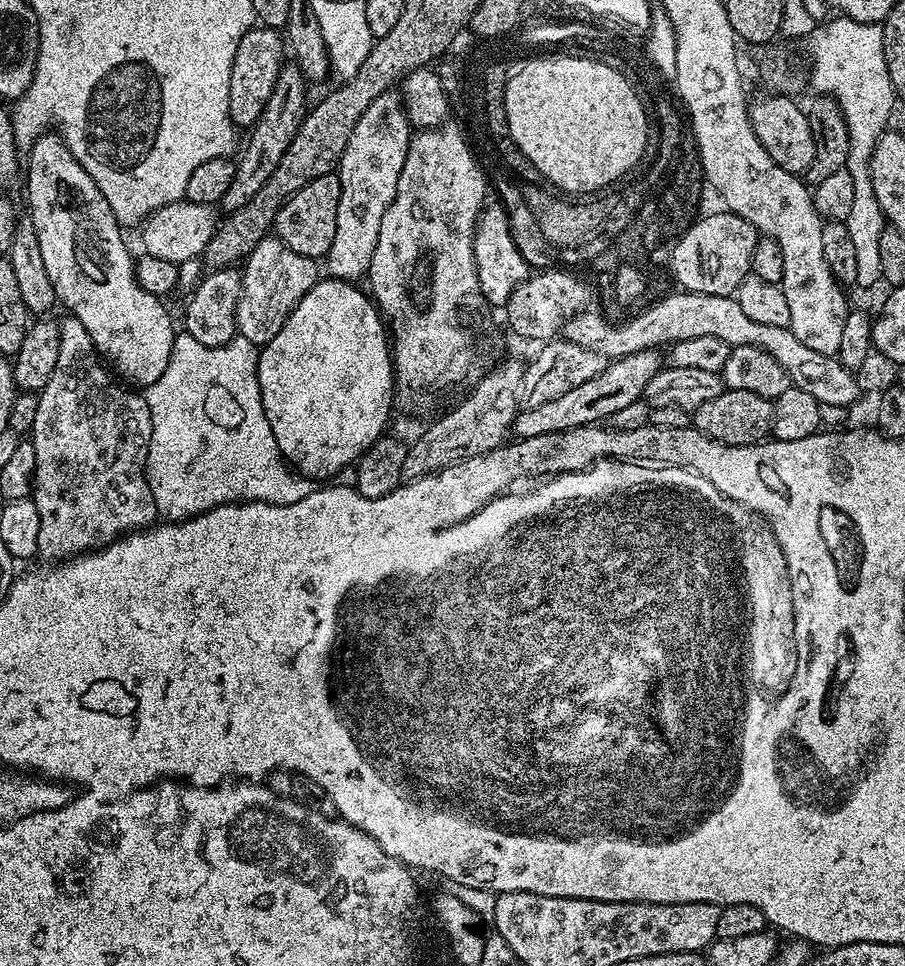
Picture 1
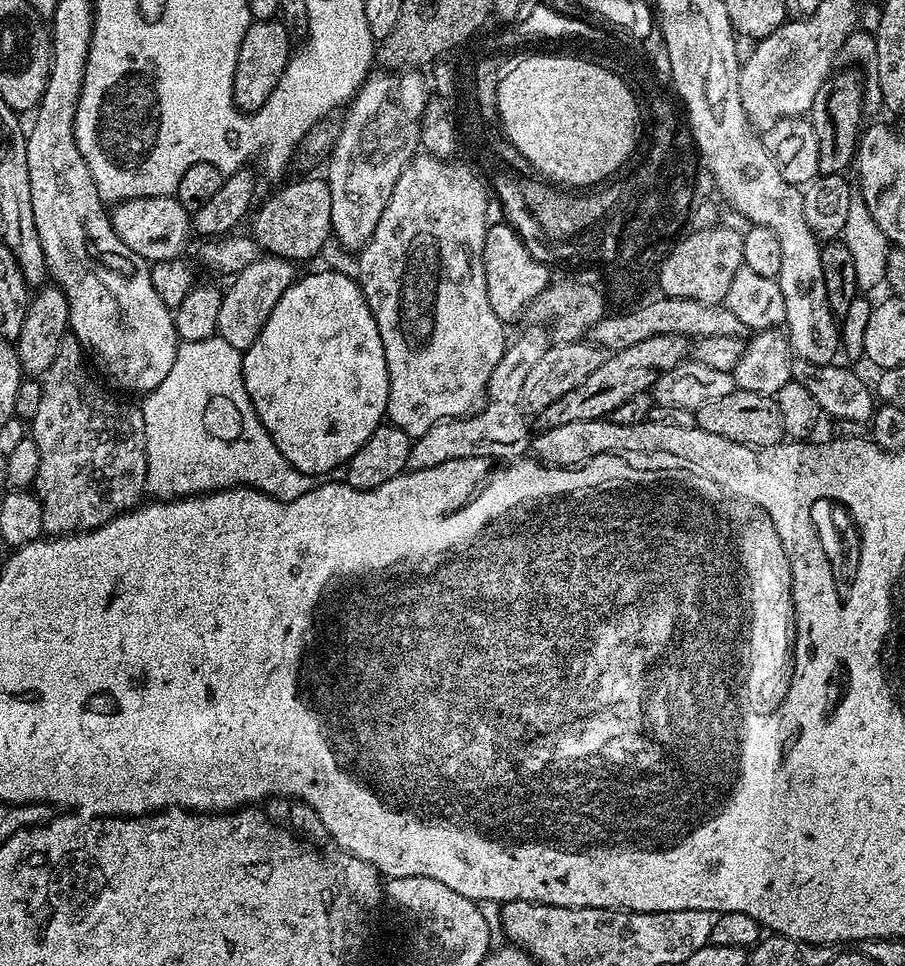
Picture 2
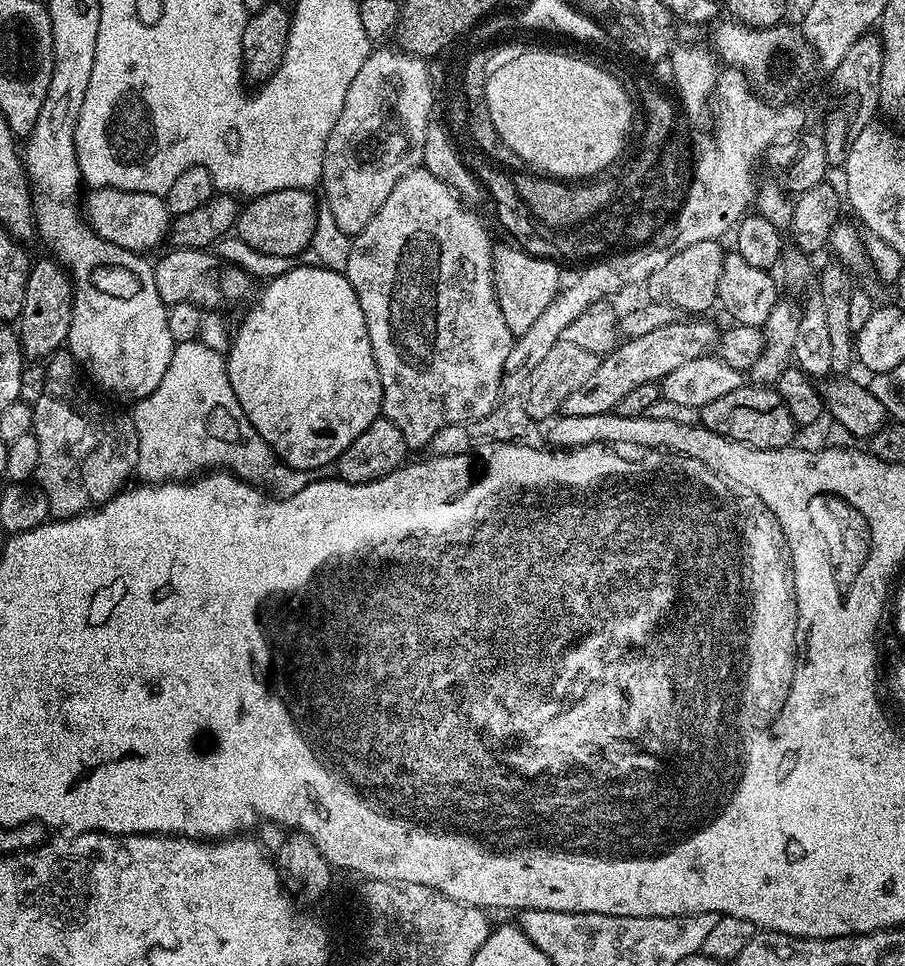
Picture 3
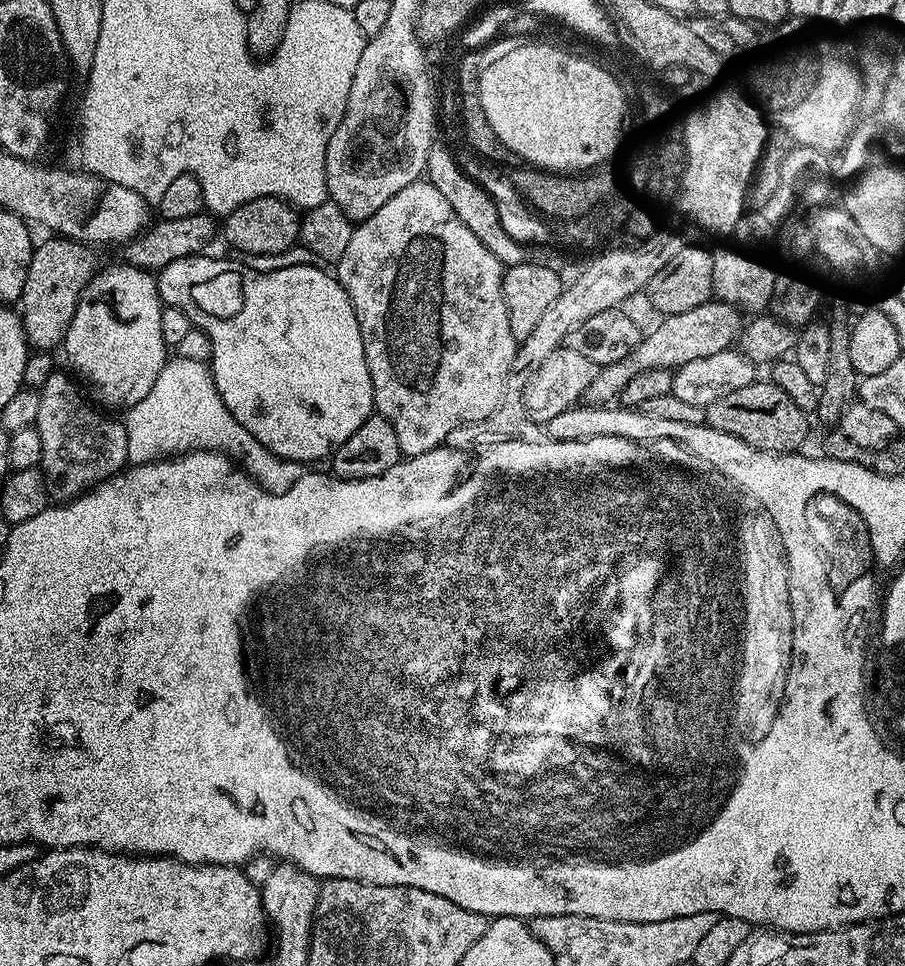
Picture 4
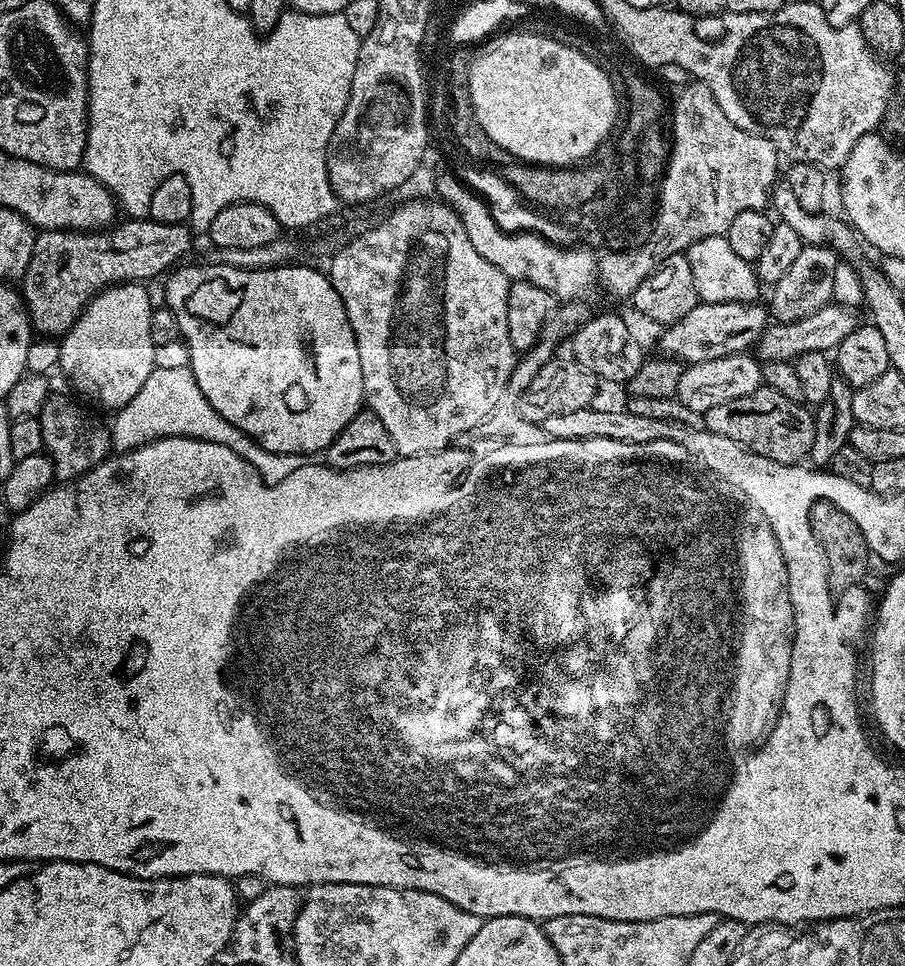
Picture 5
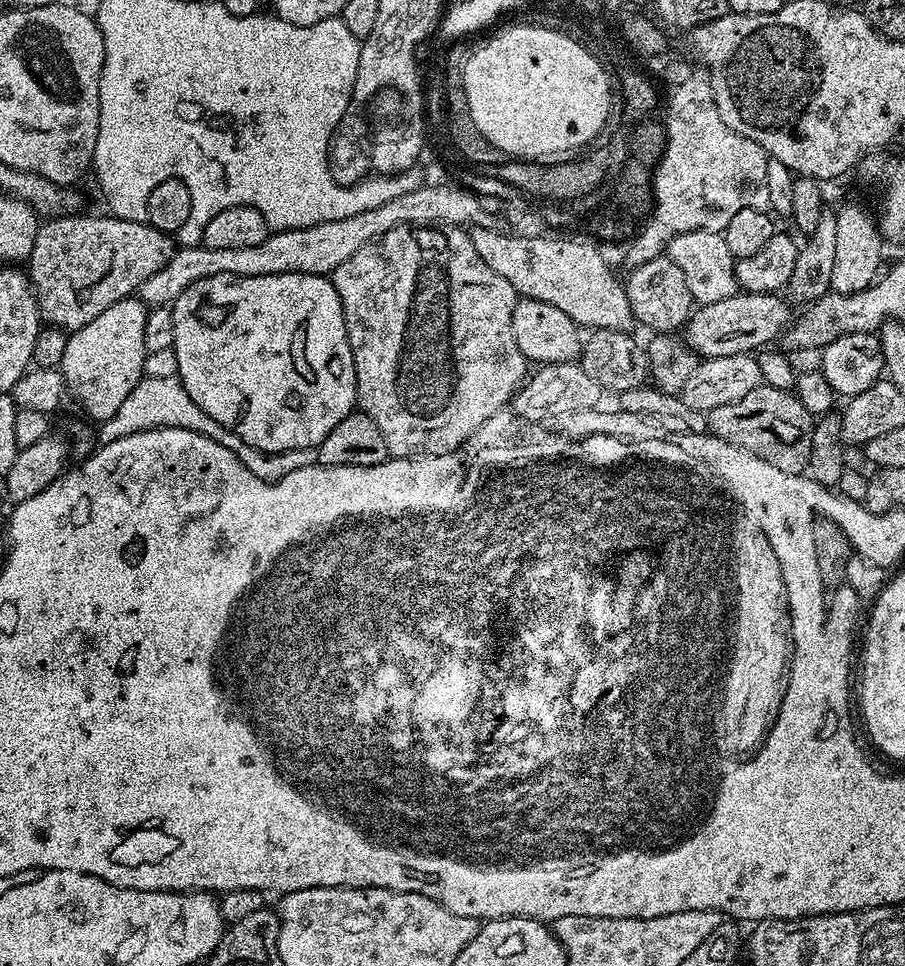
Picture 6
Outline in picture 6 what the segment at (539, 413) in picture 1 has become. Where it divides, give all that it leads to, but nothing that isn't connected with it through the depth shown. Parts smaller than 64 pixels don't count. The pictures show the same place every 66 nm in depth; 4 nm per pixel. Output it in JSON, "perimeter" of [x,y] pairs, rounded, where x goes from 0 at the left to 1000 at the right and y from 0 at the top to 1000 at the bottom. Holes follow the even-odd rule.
{"perimeter":[[[814,300],[798,313],[772,316],[760,328],[754,341],[754,350],[775,371],[798,371],[807,366],[831,366],[859,351],[871,339],[877,323],[871,320],[872,312],[856,302],[833,303]]]}

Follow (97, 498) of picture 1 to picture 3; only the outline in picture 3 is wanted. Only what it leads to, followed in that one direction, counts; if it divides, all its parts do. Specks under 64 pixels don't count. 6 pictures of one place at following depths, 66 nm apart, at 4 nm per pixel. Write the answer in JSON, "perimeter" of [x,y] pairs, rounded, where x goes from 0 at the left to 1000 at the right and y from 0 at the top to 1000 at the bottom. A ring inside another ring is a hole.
{"perimeter":[[[74,362],[62,364],[52,374],[51,380],[53,386],[46,412],[42,412],[42,416],[34,419],[36,429],[34,446],[39,447],[42,453],[42,487],[38,497],[51,511],[54,531],[63,538],[72,538],[78,534],[91,534],[137,508],[145,498],[141,496],[150,493],[152,449],[145,430],[137,428],[136,431],[135,428],[118,422],[113,415],[102,411],[103,403],[91,392],[91,382],[78,364]]]}

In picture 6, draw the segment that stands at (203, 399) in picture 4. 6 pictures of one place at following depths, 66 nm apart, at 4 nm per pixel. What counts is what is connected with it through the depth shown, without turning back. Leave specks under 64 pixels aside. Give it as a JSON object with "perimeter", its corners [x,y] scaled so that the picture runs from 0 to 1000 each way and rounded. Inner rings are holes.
{"perimeter":[[[160,389],[152,395],[152,400],[148,400],[148,404],[144,404],[139,416],[135,416],[135,420],[130,420],[126,433],[114,436],[109,443],[109,454],[117,460],[126,458],[130,453],[139,453],[139,449],[160,447],[171,443],[200,443],[201,445],[218,447],[245,462],[250,462],[250,466],[259,469],[282,494],[296,500],[309,498],[316,492],[324,490],[325,487],[336,486],[338,482],[347,481],[354,477],[354,468],[350,464],[295,469],[273,461],[272,458],[267,457],[267,453],[263,453],[263,449],[259,449],[256,446],[250,445],[250,441],[236,437],[236,433],[232,433],[232,429],[228,429],[228,424],[223,424],[223,420],[219,416],[214,416],[214,412],[210,412],[210,408],[206,408],[201,395],[194,389],[188,391]]]}

